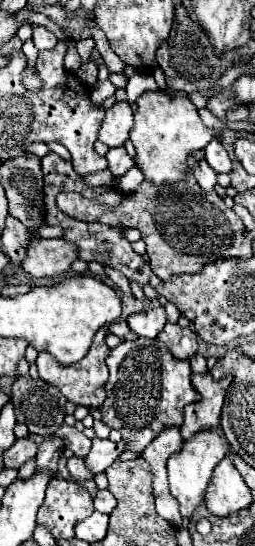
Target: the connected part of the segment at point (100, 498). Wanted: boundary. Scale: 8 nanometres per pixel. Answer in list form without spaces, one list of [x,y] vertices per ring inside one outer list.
[[[103,489],[103,491],[97,491],[95,495],[95,511],[99,513],[111,513],[115,509],[115,497],[111,495],[109,489]]]

